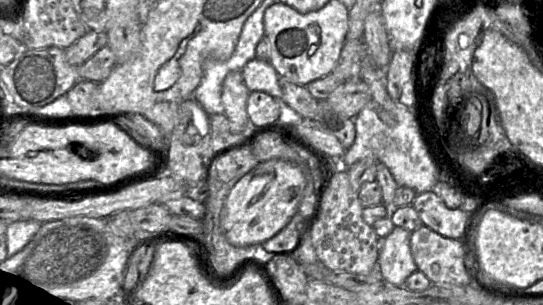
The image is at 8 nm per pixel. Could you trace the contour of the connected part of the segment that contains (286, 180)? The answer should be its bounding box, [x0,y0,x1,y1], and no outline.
[220,160,306,247]

